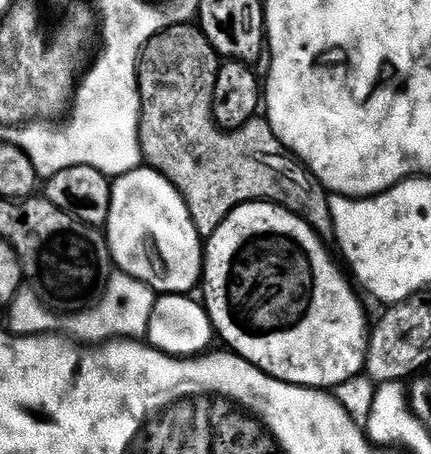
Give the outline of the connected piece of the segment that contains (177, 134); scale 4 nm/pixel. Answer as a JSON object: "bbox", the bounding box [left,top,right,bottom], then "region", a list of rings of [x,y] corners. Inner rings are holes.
{"bbox":[140,22,335,238],"region":[[[176,22],[171,28],[166,28],[159,32],[154,38],[150,38],[150,42],[146,42],[146,46],[140,55],[140,154],[143,163],[147,167],[152,168],[158,174],[162,174],[172,183],[178,190],[178,194],[182,194],[182,198],[186,202],[186,206],[190,210],[190,218],[194,222],[194,226],[198,230],[201,238],[207,238],[214,234],[214,230],[218,230],[218,226],[223,220],[230,215],[238,207],[239,204],[250,204],[253,202],[263,202],[266,204],[277,204],[279,208],[290,210],[298,218],[302,218],[308,223],[316,235],[321,238],[335,237],[334,222],[330,214],[330,202],[328,189],[321,186],[317,182],[316,177],[291,154],[285,154],[284,144],[276,137],[274,130],[269,126],[267,119],[257,118],[246,122],[238,130],[225,130],[219,128],[216,124],[214,115],[214,82],[218,78],[218,70],[222,63],[221,57],[218,55],[212,43],[206,38],[206,34],[195,23],[192,22]]]}

